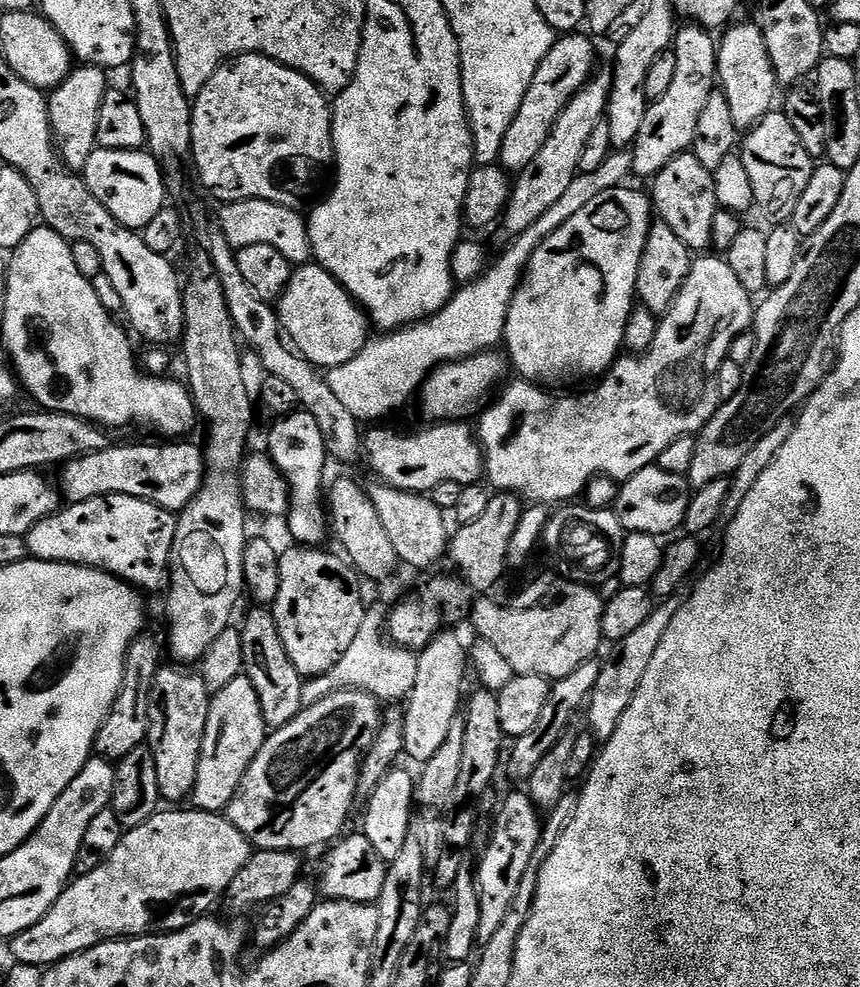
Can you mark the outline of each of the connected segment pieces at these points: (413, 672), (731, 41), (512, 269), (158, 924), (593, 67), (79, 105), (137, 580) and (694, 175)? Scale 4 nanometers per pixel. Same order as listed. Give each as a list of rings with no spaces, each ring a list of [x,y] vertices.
[[[372,601],[365,607],[362,623],[358,626],[357,637],[343,657],[324,675],[311,677],[304,683],[302,702],[304,707],[322,699],[347,691],[370,693],[381,703],[403,701],[414,688],[418,678],[418,654],[409,648],[401,648],[389,640],[387,620],[390,608],[382,602]]]
[[[733,23],[723,33],[724,37],[722,35],[719,37],[716,49],[718,54],[716,75],[719,91],[723,92],[726,100],[730,102],[730,114],[734,117],[734,126],[737,130],[751,130],[773,111],[775,104],[772,103],[775,102],[778,91],[776,71],[770,62],[770,54],[766,50],[766,38],[759,23],[735,24]]]
[[[613,150],[609,152],[606,162],[598,166],[598,170],[577,174],[566,189],[564,199],[554,202],[554,206],[550,206],[550,210],[546,210],[546,214],[542,214],[542,218],[538,218],[530,230],[515,236],[508,250],[497,258],[496,265],[494,260],[479,280],[463,285],[442,311],[409,327],[380,334],[377,340],[376,337],[369,339],[364,349],[350,358],[350,362],[327,369],[326,379],[330,390],[334,390],[334,395],[344,403],[346,410],[350,410],[350,414],[354,414],[356,420],[380,422],[383,416],[398,411],[411,396],[413,399],[424,387],[428,375],[440,365],[495,349],[504,339],[508,308],[512,305],[516,288],[524,278],[534,250],[538,250],[538,246],[542,246],[542,242],[550,238],[558,226],[566,226],[574,214],[579,214],[588,203],[594,202],[598,194],[621,187],[627,181],[624,179],[632,175],[632,153],[628,150]]]
[[[199,810],[168,811],[172,812],[157,811],[144,824],[127,829],[114,854],[107,856],[90,874],[76,876],[39,922],[11,937],[12,960],[44,970],[59,960],[90,950],[103,940],[177,932],[207,917],[211,913],[208,911],[221,903],[230,882],[234,882],[234,874],[246,866],[254,849],[223,815]]]
[[[564,34],[556,41],[556,45],[542,58],[534,78],[530,82],[530,90],[518,101],[514,115],[507,121],[508,129],[500,140],[499,163],[509,173],[518,174],[534,157],[538,150],[546,146],[546,138],[550,138],[550,130],[554,122],[566,110],[576,94],[584,89],[584,85],[592,79],[597,71],[596,48],[592,45],[593,37],[581,34]]]
[[[94,64],[73,67],[72,71],[68,73],[68,77],[56,88],[51,89],[50,95],[47,97],[52,139],[55,140],[59,154],[64,159],[64,165],[71,172],[83,173],[86,162],[90,162],[90,154],[94,154],[97,150],[98,110],[102,110],[104,95],[110,91],[108,76],[109,73],[105,69],[98,68]]]
[[[110,494],[90,498],[86,502],[68,504],[52,516],[42,518],[27,534],[28,554],[33,560],[49,560],[59,564],[84,564],[88,568],[100,568],[114,574],[120,580],[127,580],[141,593],[163,593],[170,583],[170,561],[172,547],[176,541],[177,517],[165,508],[134,498],[126,494]]]
[[[689,150],[674,158],[651,181],[650,199],[655,215],[693,253],[700,254],[712,248],[714,216],[718,211],[716,203],[716,177],[702,162],[698,162],[695,152]]]

